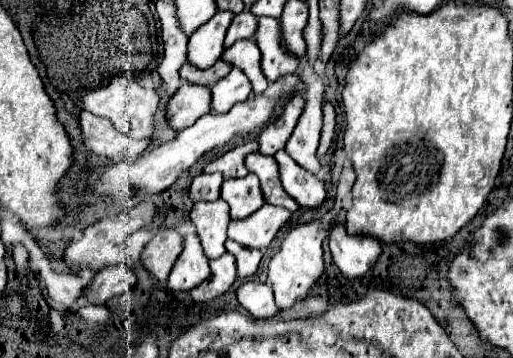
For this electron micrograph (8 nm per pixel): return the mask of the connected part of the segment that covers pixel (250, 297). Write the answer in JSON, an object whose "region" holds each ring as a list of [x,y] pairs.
{"region":[[[248,281],[244,283],[238,291],[238,301],[240,305],[250,311],[256,319],[268,319],[280,313],[276,301],[274,301],[274,291],[270,285],[260,283],[260,281]]]}

